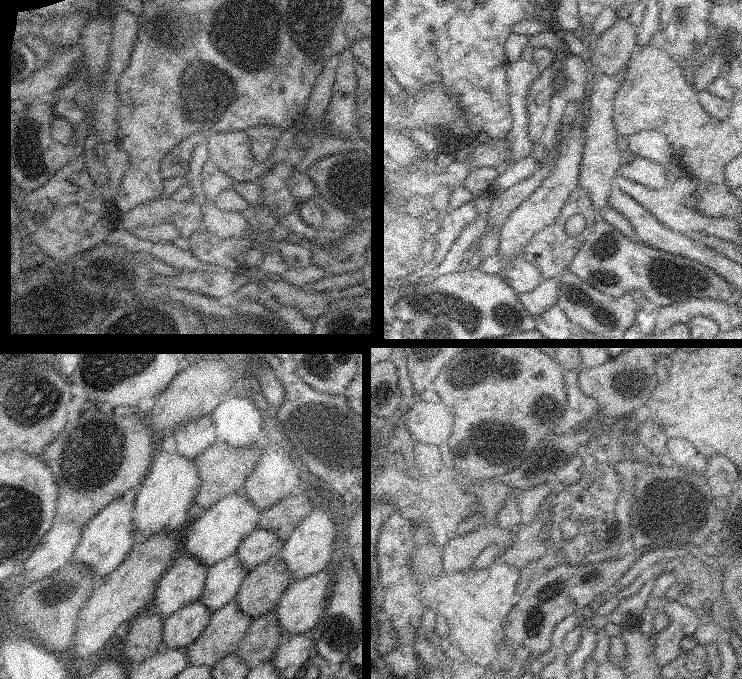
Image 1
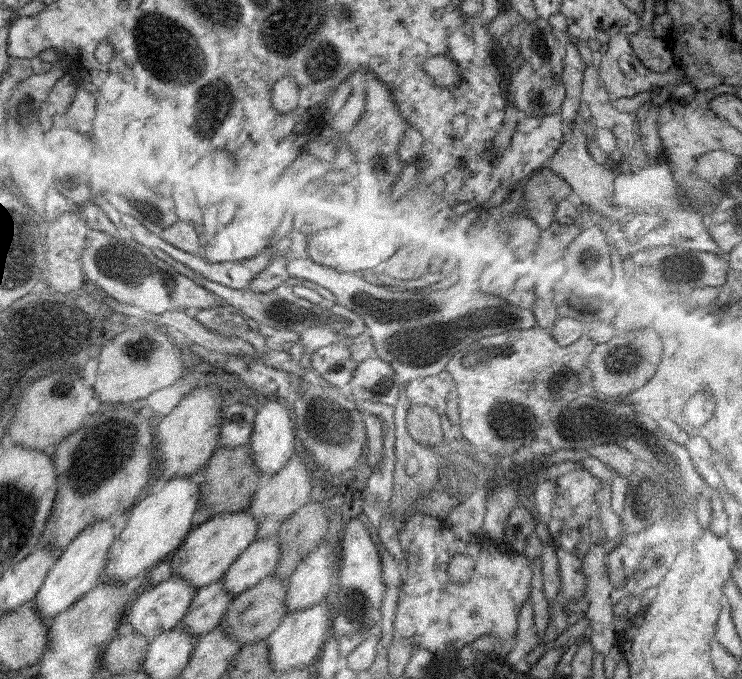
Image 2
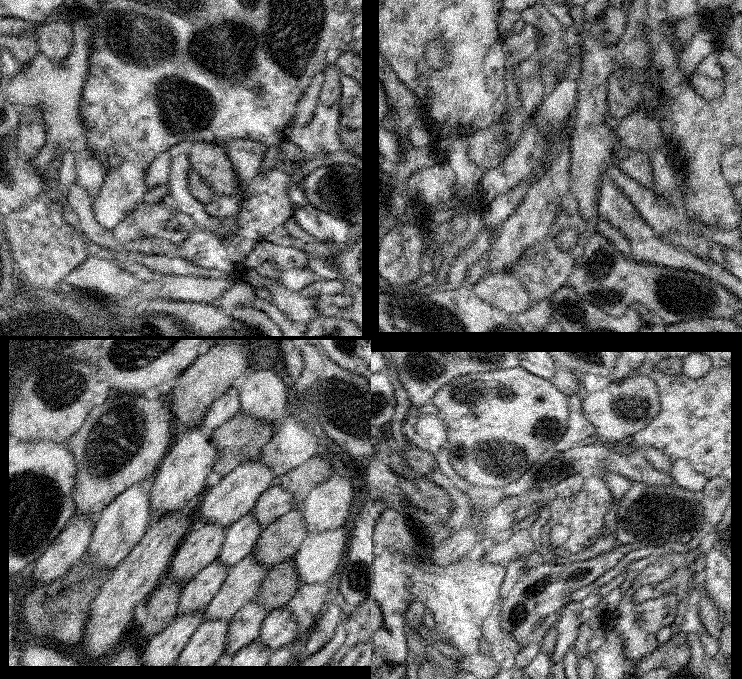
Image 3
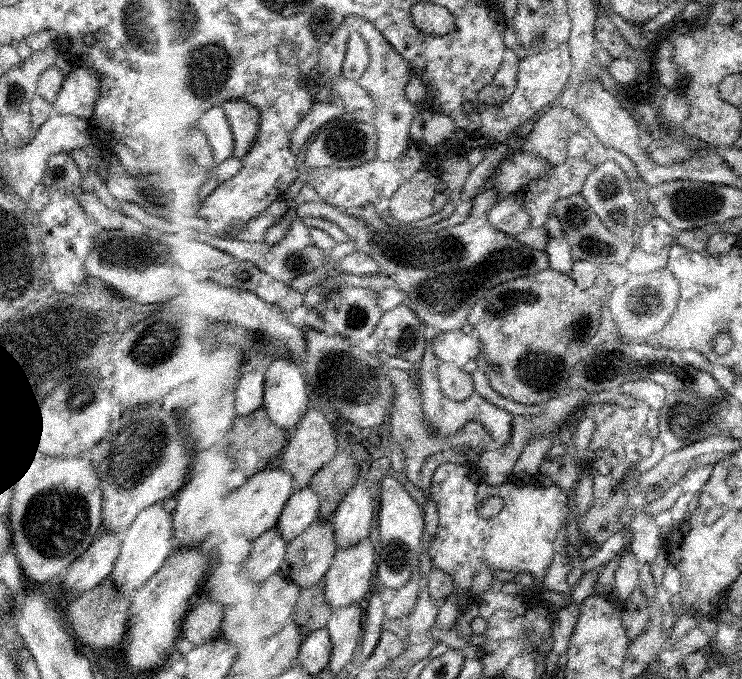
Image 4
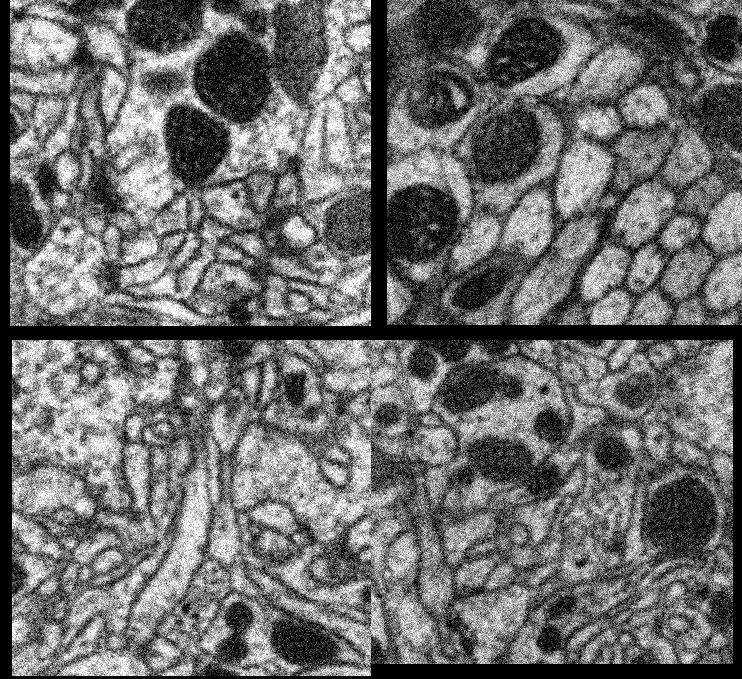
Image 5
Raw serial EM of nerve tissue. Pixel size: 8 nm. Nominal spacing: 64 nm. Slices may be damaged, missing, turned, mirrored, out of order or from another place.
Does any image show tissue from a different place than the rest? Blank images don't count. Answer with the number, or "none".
none

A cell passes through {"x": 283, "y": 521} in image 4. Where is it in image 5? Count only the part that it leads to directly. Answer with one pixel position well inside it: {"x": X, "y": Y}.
{"x": 684, "y": 229}

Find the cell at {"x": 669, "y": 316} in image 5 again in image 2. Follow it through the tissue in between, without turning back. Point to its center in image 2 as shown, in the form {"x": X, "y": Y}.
{"x": 216, "y": 653}

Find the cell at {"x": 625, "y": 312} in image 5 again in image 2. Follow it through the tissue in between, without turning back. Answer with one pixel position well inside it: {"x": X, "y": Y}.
{"x": 169, "y": 654}

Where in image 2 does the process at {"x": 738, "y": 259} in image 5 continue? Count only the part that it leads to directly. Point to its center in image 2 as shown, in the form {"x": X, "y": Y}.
{"x": 294, "y": 646}

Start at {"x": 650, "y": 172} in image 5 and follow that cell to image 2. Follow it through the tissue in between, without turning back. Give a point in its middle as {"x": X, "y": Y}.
{"x": 230, "y": 481}

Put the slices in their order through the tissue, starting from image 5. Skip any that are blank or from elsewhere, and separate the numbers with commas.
5, 1, 3, 4, 2

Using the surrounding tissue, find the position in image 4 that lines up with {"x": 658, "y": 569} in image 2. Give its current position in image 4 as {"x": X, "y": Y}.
{"x": 699, "y": 475}

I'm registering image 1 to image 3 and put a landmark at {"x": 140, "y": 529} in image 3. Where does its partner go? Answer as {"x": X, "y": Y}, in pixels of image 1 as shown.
{"x": 119, "y": 555}

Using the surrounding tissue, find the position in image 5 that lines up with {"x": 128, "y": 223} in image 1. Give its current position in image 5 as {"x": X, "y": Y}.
{"x": 128, "y": 281}

